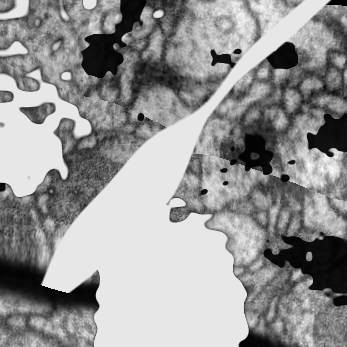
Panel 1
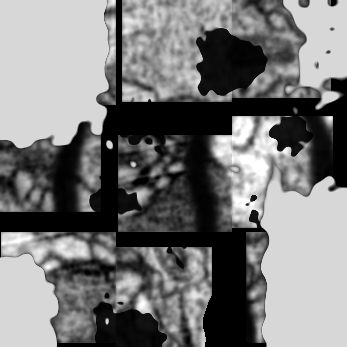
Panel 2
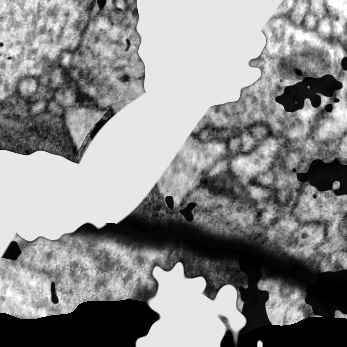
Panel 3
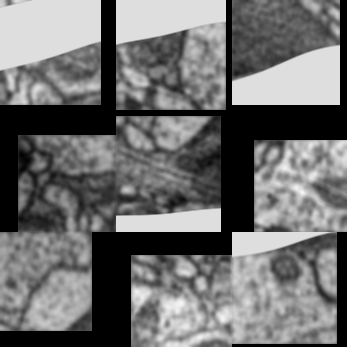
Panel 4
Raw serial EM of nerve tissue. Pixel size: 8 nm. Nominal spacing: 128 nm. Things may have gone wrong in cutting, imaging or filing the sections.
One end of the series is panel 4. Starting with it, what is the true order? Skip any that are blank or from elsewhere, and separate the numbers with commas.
4, 2, 3, 1

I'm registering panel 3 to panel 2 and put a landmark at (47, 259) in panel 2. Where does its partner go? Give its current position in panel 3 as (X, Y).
(196, 172)

